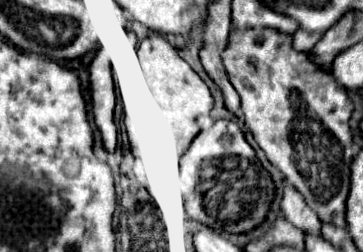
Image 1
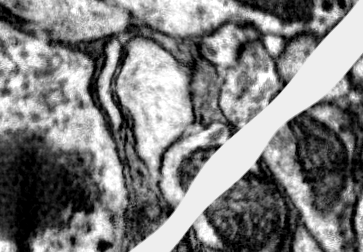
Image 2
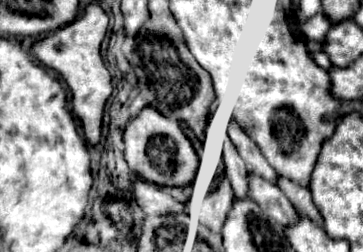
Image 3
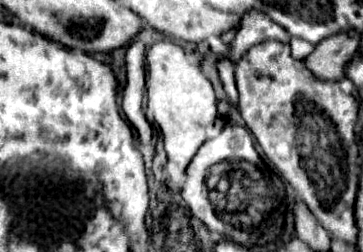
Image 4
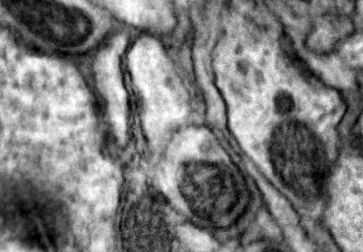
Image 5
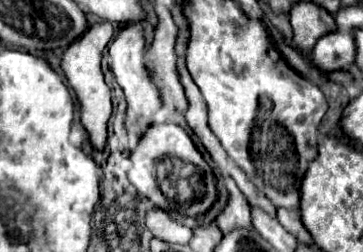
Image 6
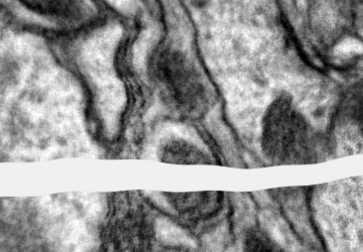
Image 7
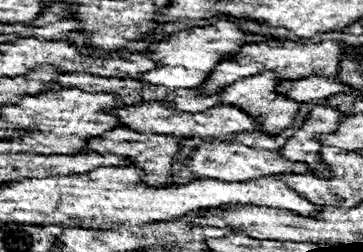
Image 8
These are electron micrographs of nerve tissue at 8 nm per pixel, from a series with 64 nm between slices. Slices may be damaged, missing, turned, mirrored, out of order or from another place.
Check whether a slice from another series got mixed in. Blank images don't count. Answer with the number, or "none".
8

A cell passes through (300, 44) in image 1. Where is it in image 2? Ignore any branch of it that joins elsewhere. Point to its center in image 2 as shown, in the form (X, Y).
(275, 46)

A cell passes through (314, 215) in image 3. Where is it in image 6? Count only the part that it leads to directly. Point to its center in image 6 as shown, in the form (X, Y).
(291, 221)

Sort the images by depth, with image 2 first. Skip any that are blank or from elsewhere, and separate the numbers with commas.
2, 4, 1, 5, 6, 7, 3

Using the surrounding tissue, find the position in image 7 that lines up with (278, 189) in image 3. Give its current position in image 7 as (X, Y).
(275, 208)

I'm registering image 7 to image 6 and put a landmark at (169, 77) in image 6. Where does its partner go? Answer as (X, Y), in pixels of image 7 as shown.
(186, 77)

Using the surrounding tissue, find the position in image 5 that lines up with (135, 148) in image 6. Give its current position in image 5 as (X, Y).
(154, 150)

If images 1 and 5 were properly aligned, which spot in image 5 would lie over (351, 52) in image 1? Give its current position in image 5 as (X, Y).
(334, 59)

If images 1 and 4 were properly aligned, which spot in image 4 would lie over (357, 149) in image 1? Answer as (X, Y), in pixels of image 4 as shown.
(360, 152)

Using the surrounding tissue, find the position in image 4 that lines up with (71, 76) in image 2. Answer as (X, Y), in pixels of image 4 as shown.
(97, 85)

